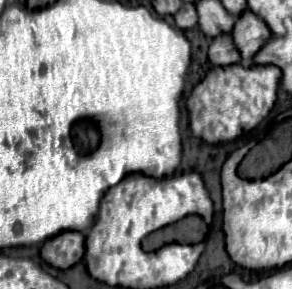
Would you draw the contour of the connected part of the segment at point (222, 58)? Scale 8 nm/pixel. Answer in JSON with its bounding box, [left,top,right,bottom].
[209,33,241,65]

